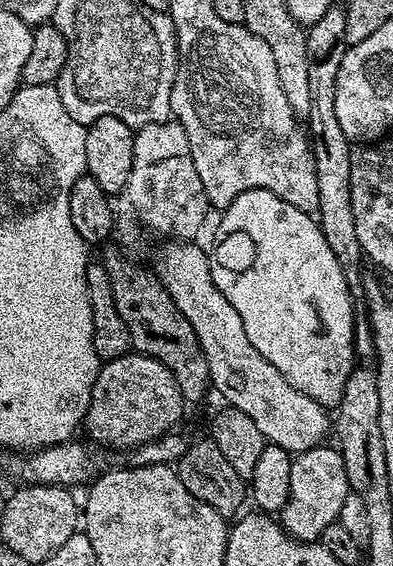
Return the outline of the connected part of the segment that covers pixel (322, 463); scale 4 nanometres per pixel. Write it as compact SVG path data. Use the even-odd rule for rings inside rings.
M322 443L296 454L291 463L291 495L279 514L281 527L296 541L320 542L325 528L340 518L343 503L350 495L340 448Z

